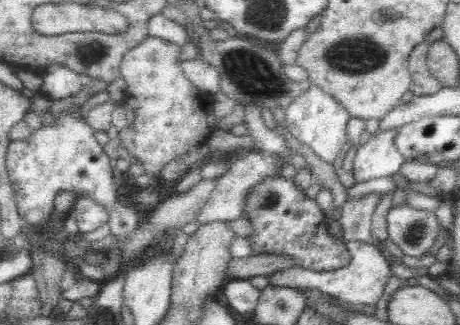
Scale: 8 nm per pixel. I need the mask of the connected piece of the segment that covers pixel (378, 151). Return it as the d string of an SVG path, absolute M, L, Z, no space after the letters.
M394 129L378 131L376 137L357 148L353 160L353 177L356 183L399 173L405 159L395 145L396 135L398 130Z

